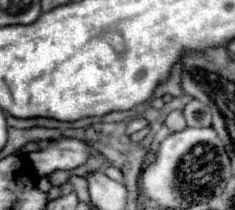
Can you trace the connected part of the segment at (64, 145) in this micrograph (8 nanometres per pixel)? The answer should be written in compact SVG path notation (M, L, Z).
M61 138L57 142L51 142L47 148L29 154L29 160L39 176L49 176L55 170L73 170L77 166L87 164L93 150L89 144L81 140Z

